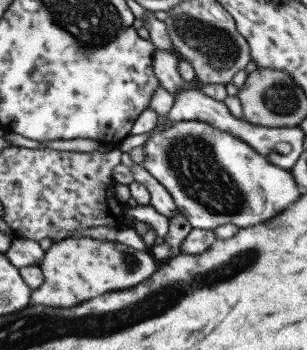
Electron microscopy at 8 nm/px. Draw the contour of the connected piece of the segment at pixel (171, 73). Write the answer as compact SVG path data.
M156 50L154 52L154 69L156 78L159 80L159 86L168 90L170 94L176 96L180 90L188 88L189 82L186 82L179 73L178 63L180 57L176 52L164 52Z

